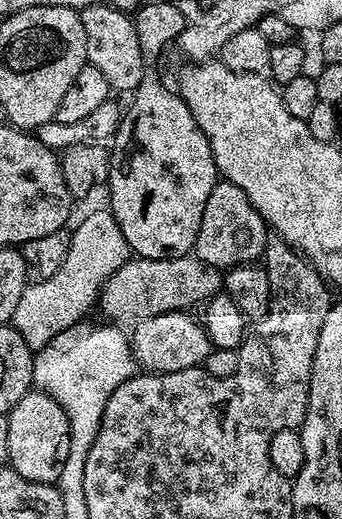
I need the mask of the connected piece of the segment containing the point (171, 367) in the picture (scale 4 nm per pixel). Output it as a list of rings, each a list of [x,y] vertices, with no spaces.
[[[188,311],[158,313],[154,317],[139,320],[131,328],[132,354],[145,372],[165,375],[203,365],[214,348],[203,322],[199,318],[191,319],[190,316]]]

